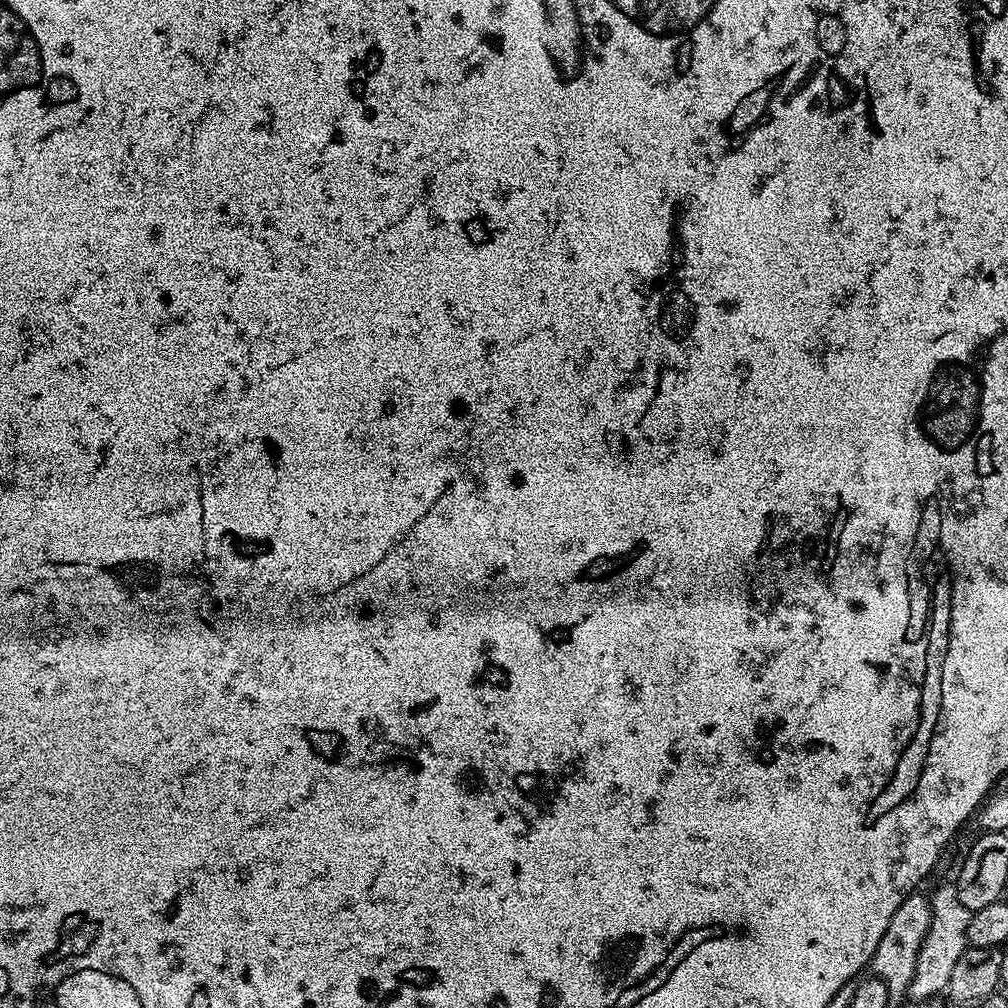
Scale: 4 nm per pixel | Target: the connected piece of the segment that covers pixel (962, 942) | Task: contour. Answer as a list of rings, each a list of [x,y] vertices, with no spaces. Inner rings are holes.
[[[955,883],[942,885],[931,895],[932,916],[930,930],[919,948],[918,962],[915,963],[914,978],[907,995],[914,1000],[926,1000],[947,989],[955,963],[968,947],[970,939],[969,918],[971,912],[959,901]]]

